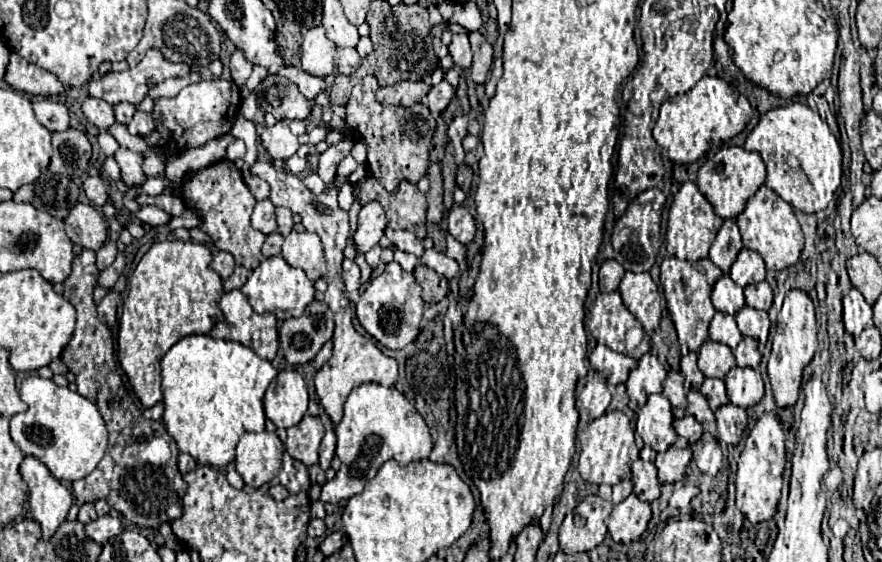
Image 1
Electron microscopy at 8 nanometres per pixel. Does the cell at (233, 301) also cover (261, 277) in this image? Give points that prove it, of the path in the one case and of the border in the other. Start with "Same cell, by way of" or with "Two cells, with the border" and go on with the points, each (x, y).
Two cells, with the border (240, 289), (242, 294), (248, 299), (254, 312), (258, 314), (269, 312), (274, 314), (280, 322)

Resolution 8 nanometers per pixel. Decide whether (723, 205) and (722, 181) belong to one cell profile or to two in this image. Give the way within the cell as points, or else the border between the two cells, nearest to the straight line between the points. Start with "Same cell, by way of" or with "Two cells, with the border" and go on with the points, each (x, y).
Same cell, by way of (726, 198)

